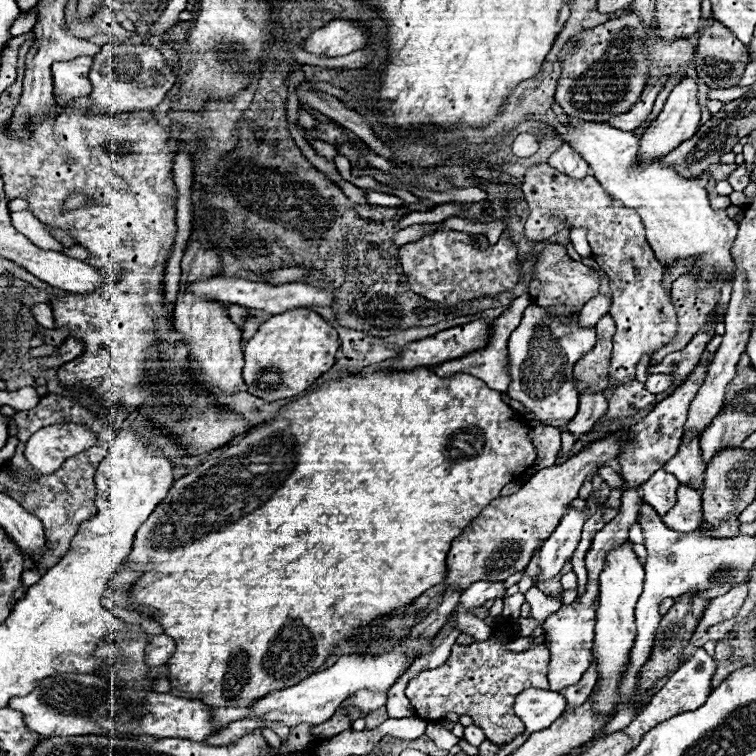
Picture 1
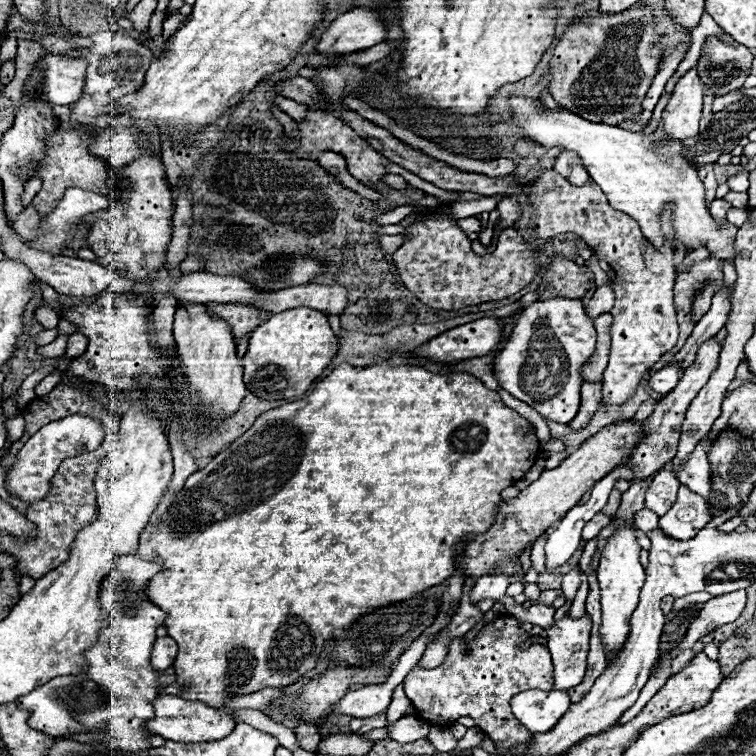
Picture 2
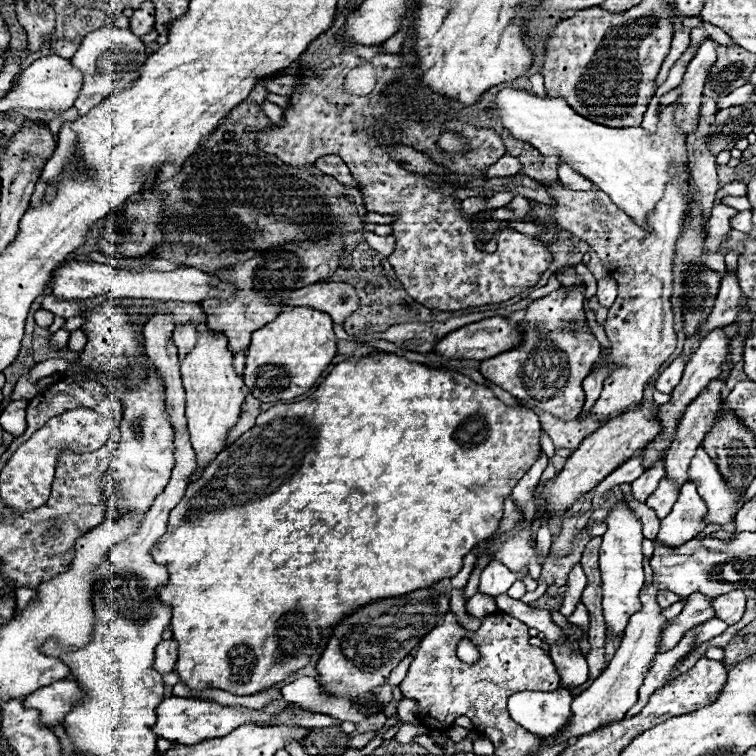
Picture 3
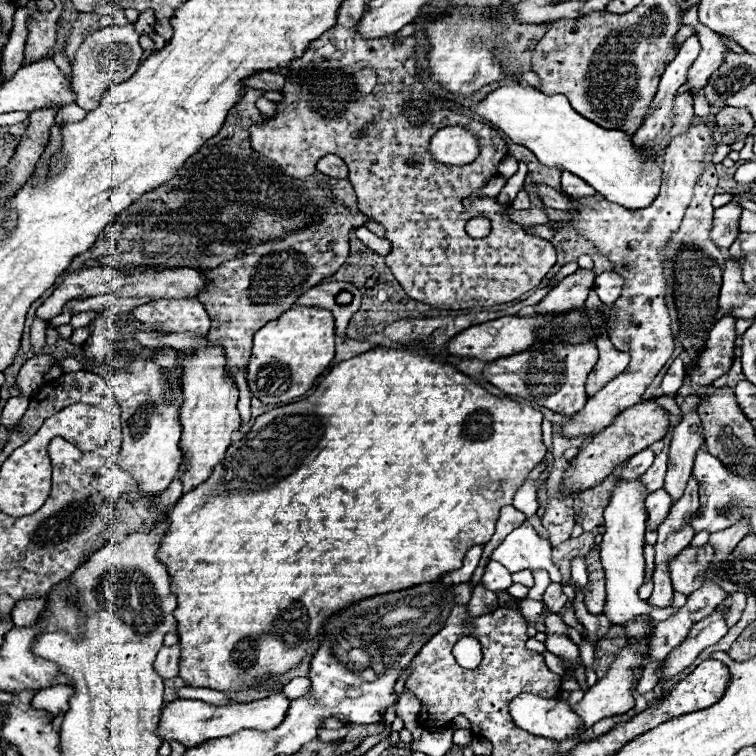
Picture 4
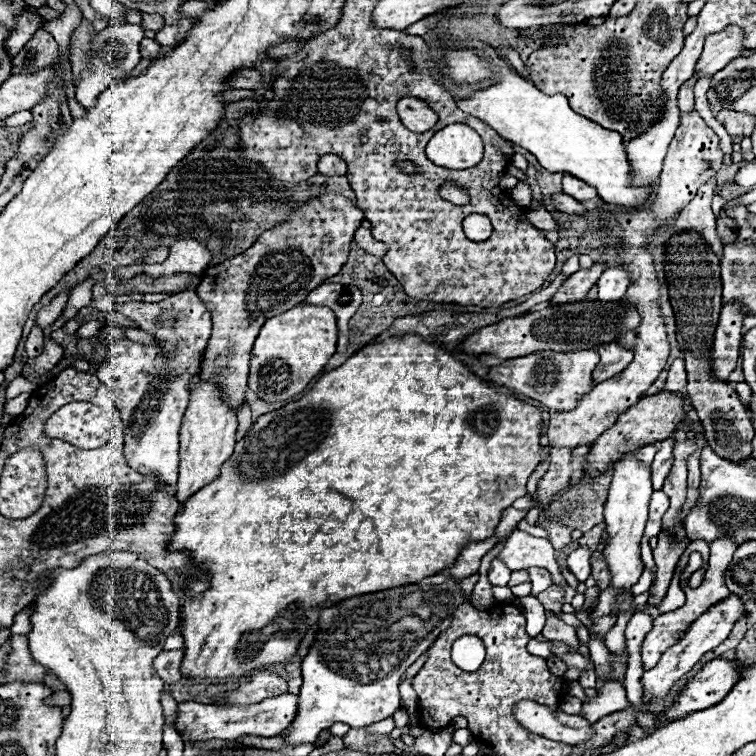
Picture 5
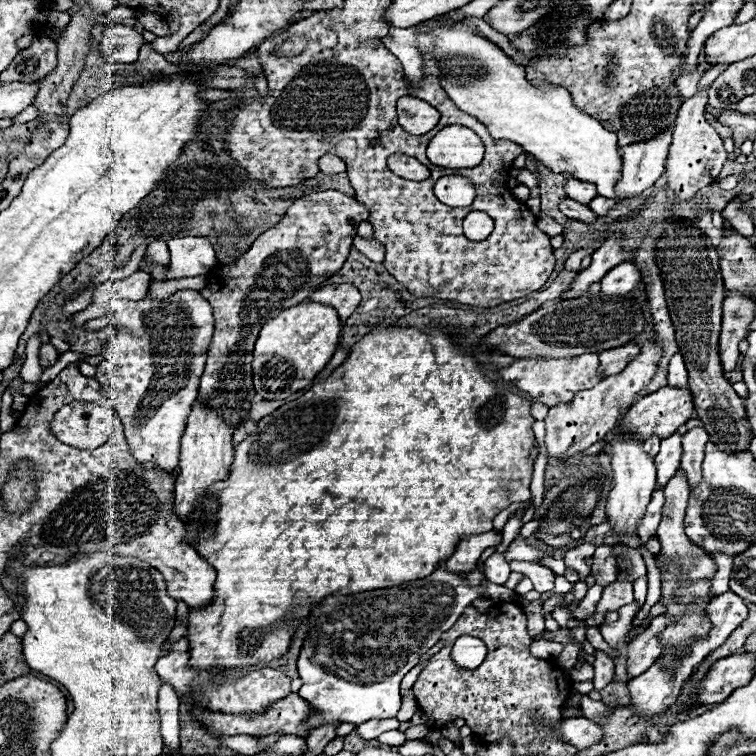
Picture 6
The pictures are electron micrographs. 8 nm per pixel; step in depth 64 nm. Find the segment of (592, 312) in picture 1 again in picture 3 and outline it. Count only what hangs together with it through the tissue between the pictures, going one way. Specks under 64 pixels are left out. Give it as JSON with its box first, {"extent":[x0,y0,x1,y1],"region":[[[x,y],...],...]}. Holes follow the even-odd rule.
{"extent":[596,276,618,308],"region":[[[612,276],[600,278],[600,280],[598,280],[598,292],[596,292],[598,302],[600,302],[602,306],[610,308],[610,306],[614,304],[616,296],[618,296],[618,284],[616,284],[616,280],[614,280]]]}

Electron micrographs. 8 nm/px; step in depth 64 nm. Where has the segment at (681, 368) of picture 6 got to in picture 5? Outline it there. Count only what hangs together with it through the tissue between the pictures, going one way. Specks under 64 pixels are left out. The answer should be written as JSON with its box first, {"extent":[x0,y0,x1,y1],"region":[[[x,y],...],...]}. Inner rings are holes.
{"extent":[664,358,686,392],"region":[[[676,358],[670,364],[668,380],[666,380],[664,390],[670,390],[670,392],[684,392],[686,390],[686,370],[682,368],[682,360],[680,358]]]}

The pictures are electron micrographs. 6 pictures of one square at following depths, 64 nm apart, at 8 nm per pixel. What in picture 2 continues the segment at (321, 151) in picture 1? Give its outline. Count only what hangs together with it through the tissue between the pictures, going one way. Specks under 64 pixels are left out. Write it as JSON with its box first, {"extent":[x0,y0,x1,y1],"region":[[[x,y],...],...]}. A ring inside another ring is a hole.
{"extent":[318,152,380,203],"region":[[[322,152],[322,154],[318,156],[318,164],[320,164],[324,170],[328,170],[330,174],[336,174],[338,180],[340,180],[344,186],[352,188],[353,191],[357,192],[370,202],[374,203],[380,200],[380,196],[378,196],[373,189],[365,187],[348,174],[346,162],[344,162],[344,158],[342,158],[340,154],[334,154],[334,152]]]}

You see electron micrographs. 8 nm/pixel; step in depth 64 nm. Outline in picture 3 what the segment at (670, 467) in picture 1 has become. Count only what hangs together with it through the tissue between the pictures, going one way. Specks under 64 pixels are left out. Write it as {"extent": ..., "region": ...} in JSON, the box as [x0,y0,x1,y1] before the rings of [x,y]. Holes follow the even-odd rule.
{"extent":[688,448,748,526],"region":[[[704,448],[696,450],[688,470],[688,478],[696,482],[698,494],[708,506],[708,512],[704,518],[706,524],[724,526],[734,522],[738,510],[748,502],[744,500],[742,488],[736,488],[724,480],[716,462],[704,452]]]}

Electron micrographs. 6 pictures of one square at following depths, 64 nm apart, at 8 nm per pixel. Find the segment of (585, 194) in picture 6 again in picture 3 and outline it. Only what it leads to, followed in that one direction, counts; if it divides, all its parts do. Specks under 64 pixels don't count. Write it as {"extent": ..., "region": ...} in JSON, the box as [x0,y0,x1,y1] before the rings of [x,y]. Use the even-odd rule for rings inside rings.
{"extent":[558,162,594,192],"region":[[[560,162],[560,166],[558,166],[558,176],[560,176],[560,182],[562,182],[566,188],[570,188],[570,190],[582,190],[582,192],[594,190],[594,184],[590,184],[590,180],[586,180],[582,174],[574,172],[574,170],[572,170],[568,164],[564,164],[564,162]]]}

